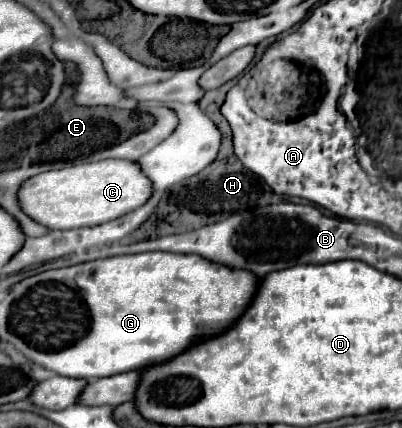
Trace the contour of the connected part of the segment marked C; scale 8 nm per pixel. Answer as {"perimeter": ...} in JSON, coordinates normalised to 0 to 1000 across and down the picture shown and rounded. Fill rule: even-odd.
{"perimeter":[[[246,374],[107,402],[102,411],[72,416],[47,444],[57,495],[127,537],[261,523],[351,486],[376,458],[381,425],[361,411],[351,388],[326,374]]]}

